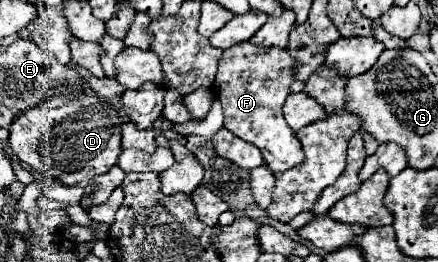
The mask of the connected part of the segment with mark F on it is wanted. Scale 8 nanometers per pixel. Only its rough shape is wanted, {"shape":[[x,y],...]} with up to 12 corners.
{"shape":[[249,40],[215,78],[225,128],[277,174],[303,162],[283,118],[295,82],[287,48]]}

